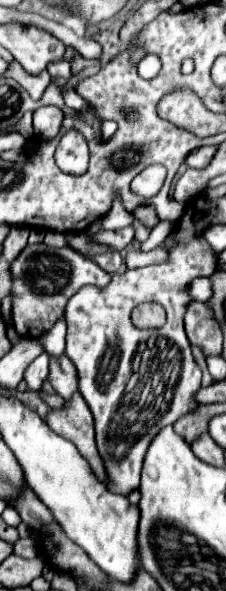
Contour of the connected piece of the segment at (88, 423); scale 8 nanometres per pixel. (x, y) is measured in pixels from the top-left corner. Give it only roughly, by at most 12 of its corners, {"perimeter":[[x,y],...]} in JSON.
{"perimeter":[[80,394],[46,422],[70,440],[106,482],[94,438],[94,418]]}

